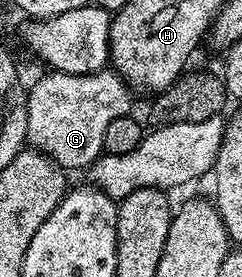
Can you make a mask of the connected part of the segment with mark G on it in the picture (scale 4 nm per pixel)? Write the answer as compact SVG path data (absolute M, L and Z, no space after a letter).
M112 70L89 73L46 72L46 76L39 77L27 92L25 138L28 147L45 153L66 170L88 169L102 155L103 134L107 134L108 124L134 111L134 93Z

